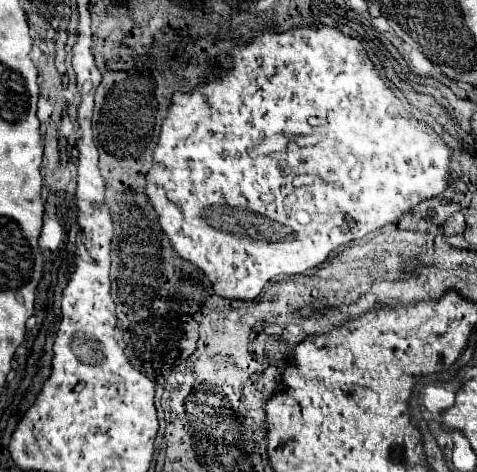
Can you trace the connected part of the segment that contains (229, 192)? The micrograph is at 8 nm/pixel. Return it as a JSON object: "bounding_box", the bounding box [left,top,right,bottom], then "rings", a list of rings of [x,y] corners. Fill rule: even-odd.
{"bounding_box":[145,27,451,301],"rings":[[[301,27],[301,29],[285,31],[285,33],[271,33],[267,30],[261,33],[259,39],[253,39],[247,47],[235,47],[231,55],[233,55],[235,67],[227,71],[221,79],[211,79],[207,85],[201,85],[191,93],[175,95],[169,107],[169,115],[165,117],[161,126],[155,159],[153,159],[155,163],[153,163],[151,173],[147,175],[149,183],[145,189],[149,201],[159,213],[161,229],[169,235],[171,243],[175,245],[175,251],[183,259],[197,265],[211,279],[213,291],[219,297],[237,299],[237,301],[255,299],[269,279],[277,275],[303,273],[311,267],[321,265],[333,249],[347,245],[355,239],[361,239],[367,233],[377,231],[387,223],[397,221],[413,205],[441,193],[449,185],[447,173],[449,173],[449,163],[451,163],[451,149],[441,141],[439,135],[435,135],[433,129],[419,123],[411,115],[409,107],[399,97],[395,97],[387,81],[377,75],[361,41],[343,35],[341,31],[333,27],[319,27],[319,29]],[[269,135],[271,135],[271,155],[253,157],[251,149],[259,143],[259,139],[269,137]],[[245,177],[261,177],[263,185],[243,185]]]}

